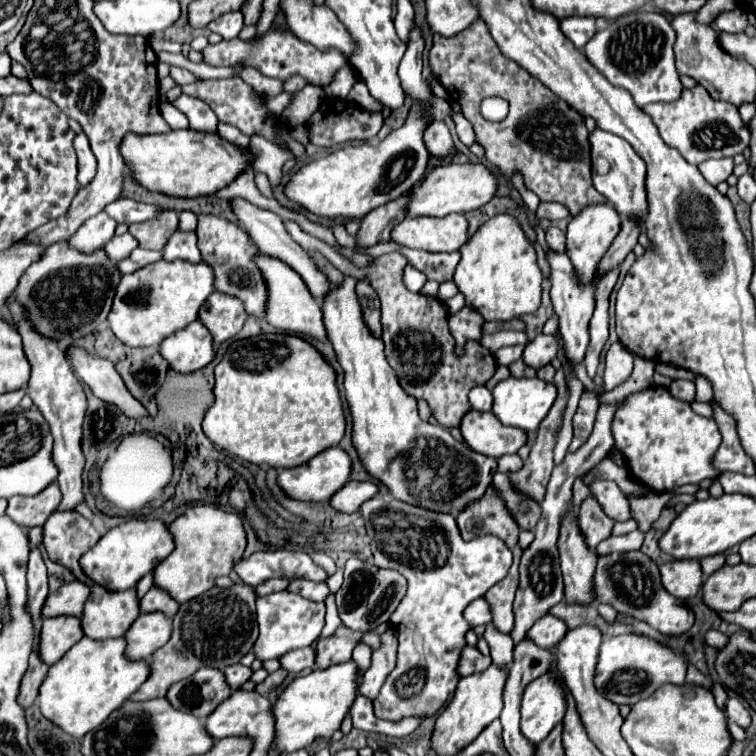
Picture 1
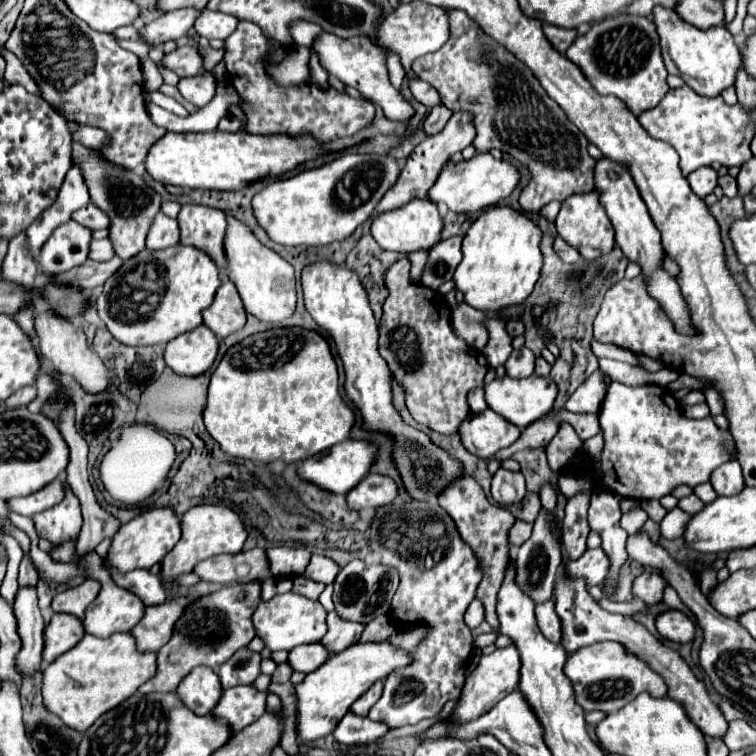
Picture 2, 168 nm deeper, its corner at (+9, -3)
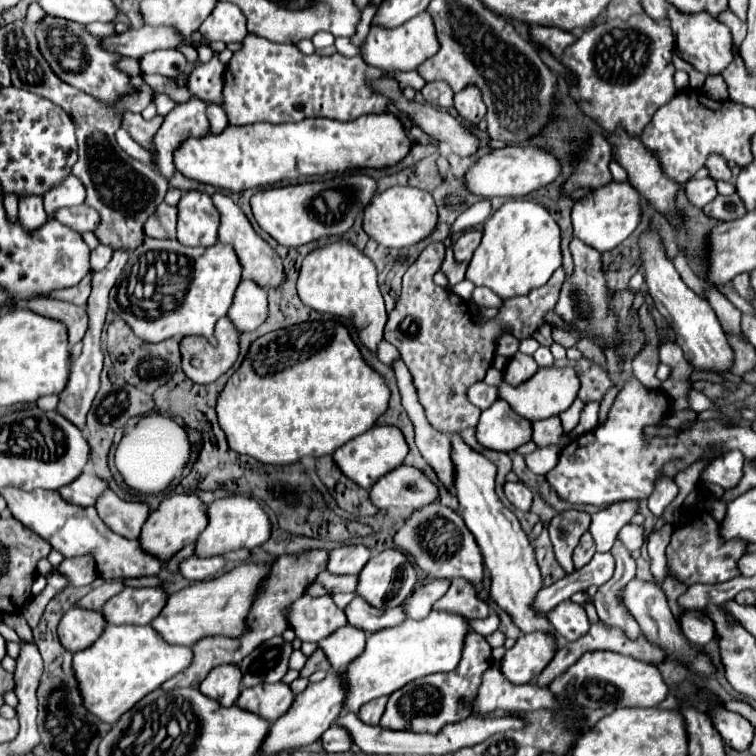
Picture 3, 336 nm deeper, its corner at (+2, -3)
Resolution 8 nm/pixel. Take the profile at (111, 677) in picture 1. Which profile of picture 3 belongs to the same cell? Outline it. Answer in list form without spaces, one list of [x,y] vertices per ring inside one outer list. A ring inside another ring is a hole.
[[[108,625],[96,643],[74,653],[72,671],[74,679],[78,679],[84,707],[104,723],[114,723],[144,695],[186,669],[190,661],[190,647],[168,645],[150,625]]]

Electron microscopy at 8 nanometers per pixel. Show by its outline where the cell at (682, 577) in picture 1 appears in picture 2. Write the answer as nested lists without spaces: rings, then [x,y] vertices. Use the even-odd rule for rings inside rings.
[[[643,573],[633,581],[633,597],[645,605],[655,605],[661,601],[665,585],[667,581],[659,573]]]

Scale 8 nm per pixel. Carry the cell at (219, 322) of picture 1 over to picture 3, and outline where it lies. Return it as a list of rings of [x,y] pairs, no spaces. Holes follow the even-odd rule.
[[[242,281],[238,285],[238,291],[234,293],[234,303],[226,317],[236,325],[240,333],[246,333],[254,331],[264,323],[266,311],[268,311],[266,291],[262,291],[262,287],[258,287],[254,281]]]

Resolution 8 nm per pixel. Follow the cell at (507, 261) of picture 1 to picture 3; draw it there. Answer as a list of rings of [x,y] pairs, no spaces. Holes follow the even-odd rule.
[[[508,201],[484,223],[482,243],[478,245],[474,257],[468,263],[466,279],[472,281],[476,287],[492,289],[500,299],[506,301],[518,295],[528,295],[532,289],[542,287],[550,279],[550,275],[560,267],[560,263],[562,263],[560,229],[556,221],[548,215],[548,211],[532,201]]]

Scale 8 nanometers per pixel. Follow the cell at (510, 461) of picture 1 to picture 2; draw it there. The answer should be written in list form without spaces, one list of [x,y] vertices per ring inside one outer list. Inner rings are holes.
[[[503,467],[493,475],[493,483],[491,483],[491,495],[495,499],[495,503],[499,505],[513,505],[519,503],[525,497],[527,489],[525,489],[525,479],[521,473],[513,473],[513,471],[505,471]]]

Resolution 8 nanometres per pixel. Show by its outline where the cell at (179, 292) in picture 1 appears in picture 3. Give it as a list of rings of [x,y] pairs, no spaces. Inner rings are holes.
[[[150,239],[130,253],[122,275],[110,291],[110,309],[146,343],[160,343],[174,335],[210,337],[214,323],[226,315],[240,283],[242,267],[230,245],[186,247],[170,239]]]

